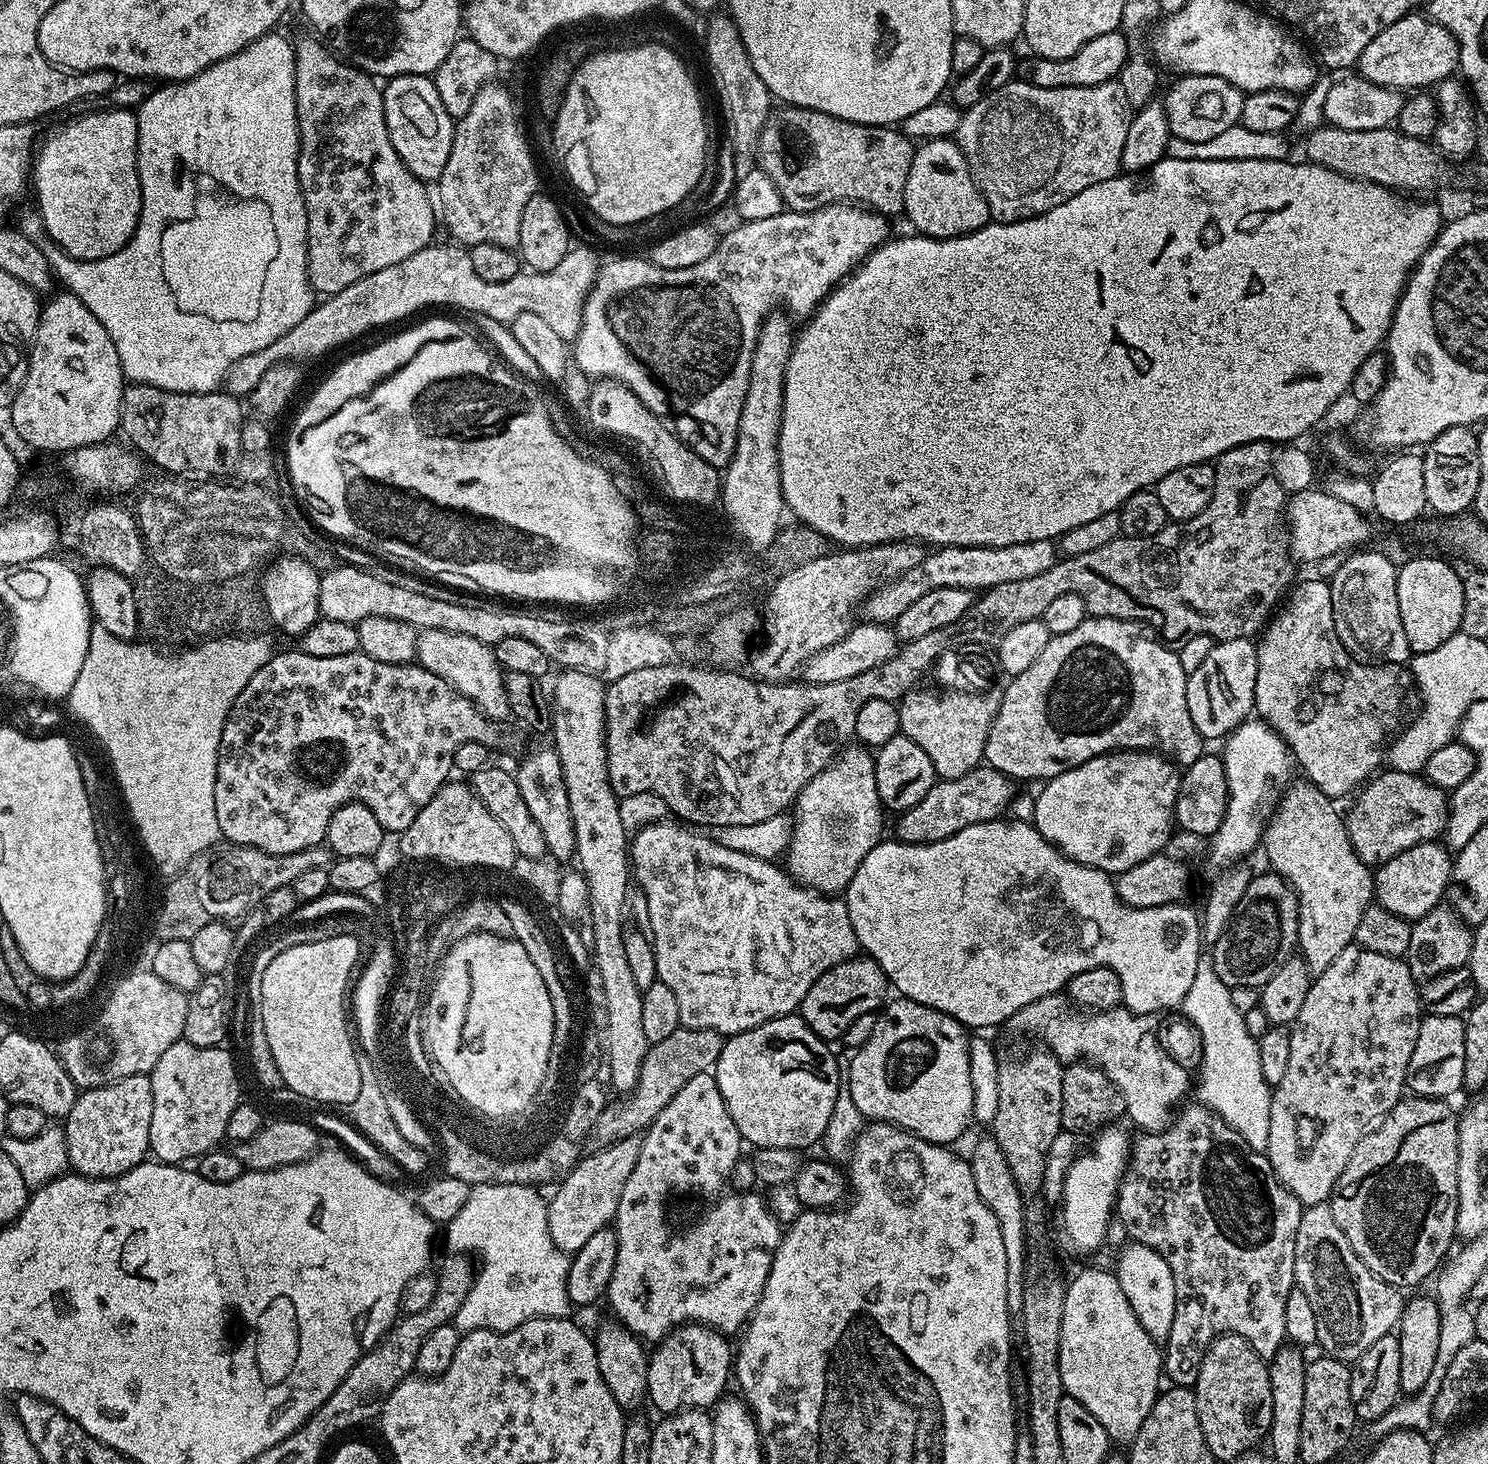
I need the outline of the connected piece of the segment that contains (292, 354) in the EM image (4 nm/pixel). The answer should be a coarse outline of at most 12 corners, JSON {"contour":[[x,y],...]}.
{"contour":[[433,242],[331,293],[228,371],[251,397],[276,364],[324,356],[435,304],[511,325],[529,312],[575,341],[590,249],[485,282]]}

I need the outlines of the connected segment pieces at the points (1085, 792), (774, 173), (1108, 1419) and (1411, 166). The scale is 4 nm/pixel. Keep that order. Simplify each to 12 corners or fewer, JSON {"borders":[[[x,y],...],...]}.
{"borders":[[[1117,750],[1041,787],[1030,820],[1105,870],[1159,853],[1181,773]],[[778,108],[754,156],[791,211],[903,213],[899,127]],[[1115,1271],[1067,1281],[1065,1393],[1131,1445],[1162,1348]],[[1395,127],[1313,128],[1309,161],[1384,188],[1441,187],[1453,165]]]}

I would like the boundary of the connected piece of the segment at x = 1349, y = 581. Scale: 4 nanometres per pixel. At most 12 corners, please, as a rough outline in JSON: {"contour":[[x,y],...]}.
{"contour":[[1353,551],[1330,577],[1336,636],[1404,664],[1397,565]]}

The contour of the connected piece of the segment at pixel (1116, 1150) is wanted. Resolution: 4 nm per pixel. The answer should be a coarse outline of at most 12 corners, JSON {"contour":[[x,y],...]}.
{"contour":[[1113,1122],[1066,1174],[1060,1232],[1092,1252],[1113,1223],[1130,1135]]}

